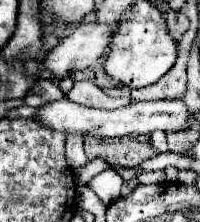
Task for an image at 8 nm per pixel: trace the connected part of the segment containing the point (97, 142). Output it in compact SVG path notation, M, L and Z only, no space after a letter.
M86 135L84 149L88 159L104 159L122 167L136 167L144 159L152 159L158 155L158 151L152 147L150 135L132 135L120 139Z

